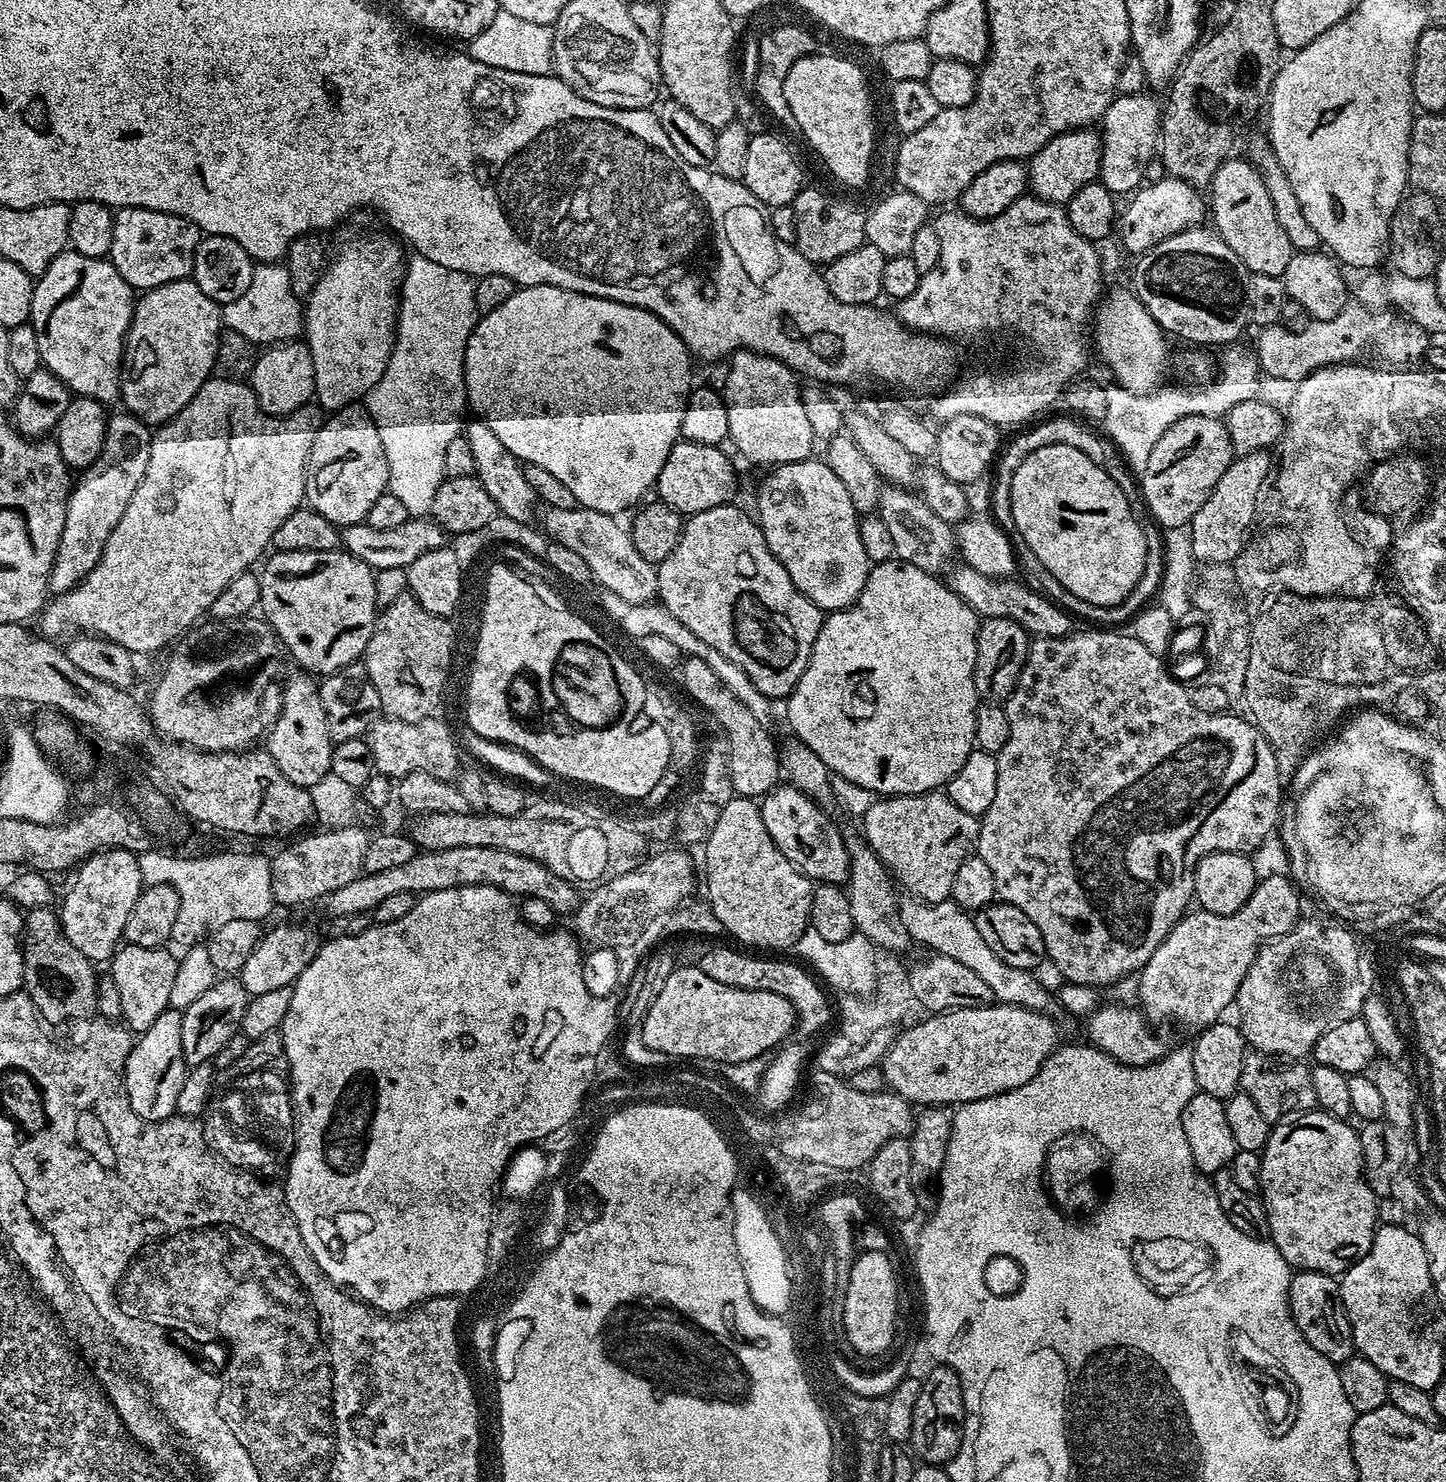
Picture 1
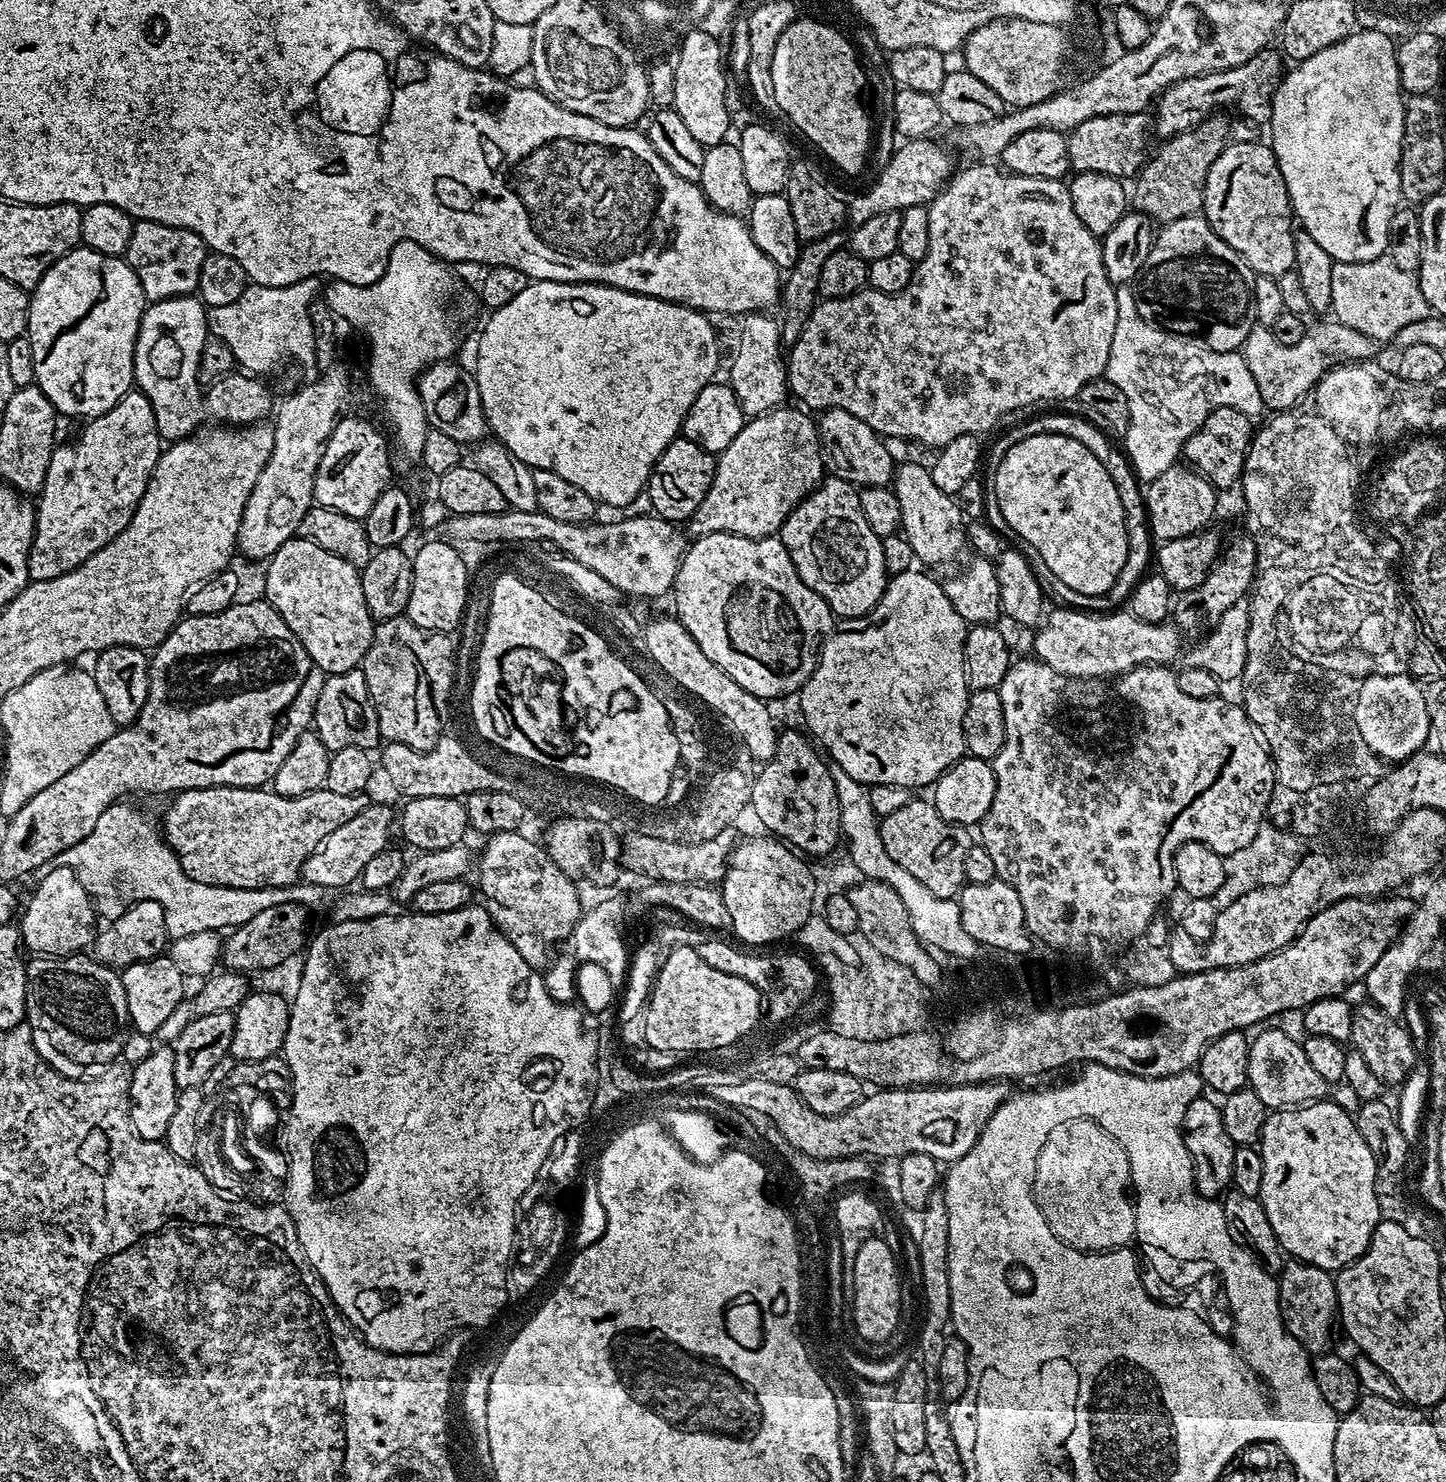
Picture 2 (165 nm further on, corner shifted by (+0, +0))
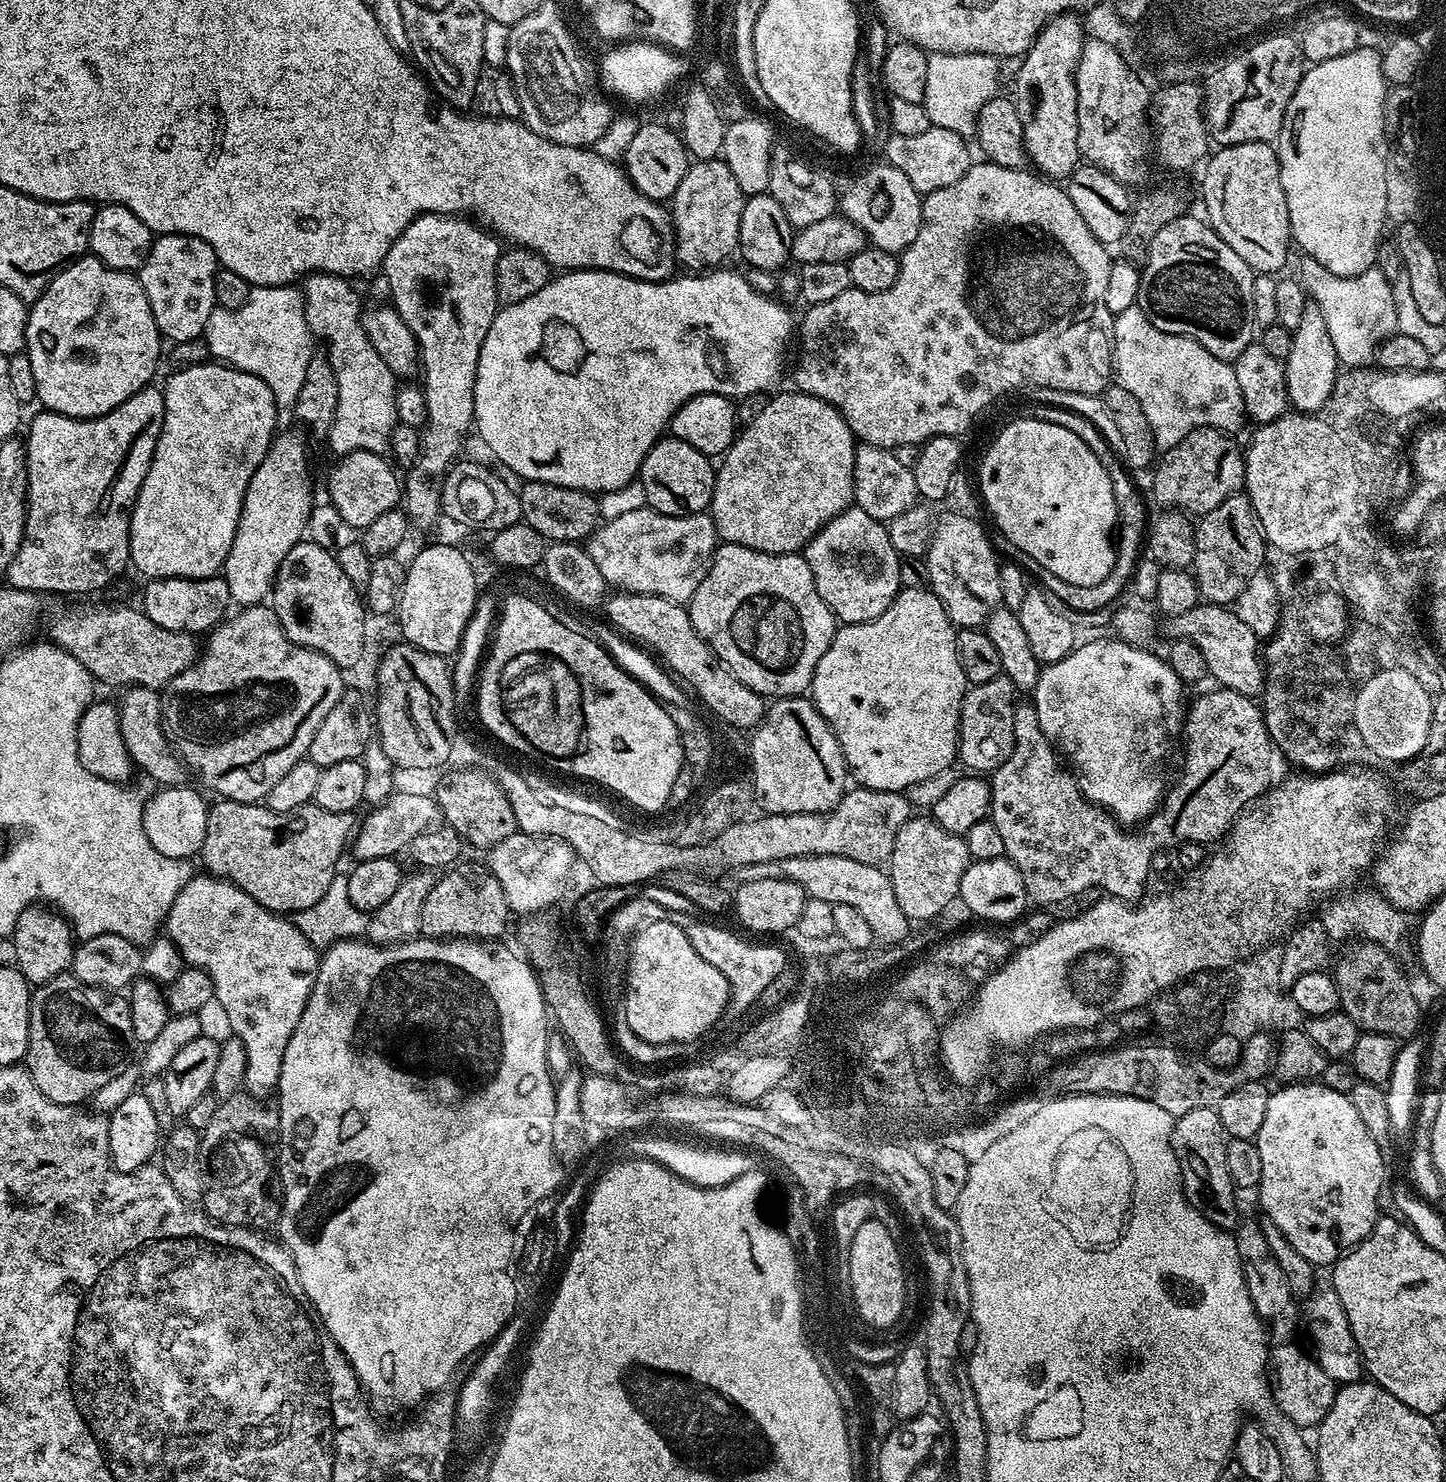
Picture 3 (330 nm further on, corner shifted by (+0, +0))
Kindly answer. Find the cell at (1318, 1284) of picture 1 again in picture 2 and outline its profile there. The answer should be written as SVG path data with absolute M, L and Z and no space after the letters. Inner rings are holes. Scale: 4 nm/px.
M1293 1259L1285 1263L1278 1273L1280 1286L1280 1313L1286 1330L1308 1354L1319 1354L1329 1347L1332 1340L1332 1323L1338 1320L1336 1282L1333 1273L1313 1264L1303 1264Z

